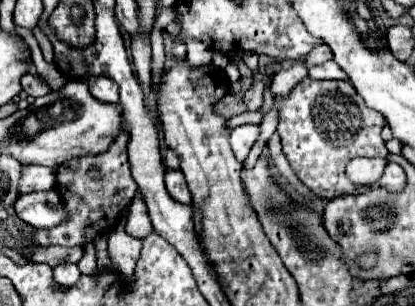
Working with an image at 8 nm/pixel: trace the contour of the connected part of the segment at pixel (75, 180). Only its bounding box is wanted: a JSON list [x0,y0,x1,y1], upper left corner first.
[32,131,138,247]

